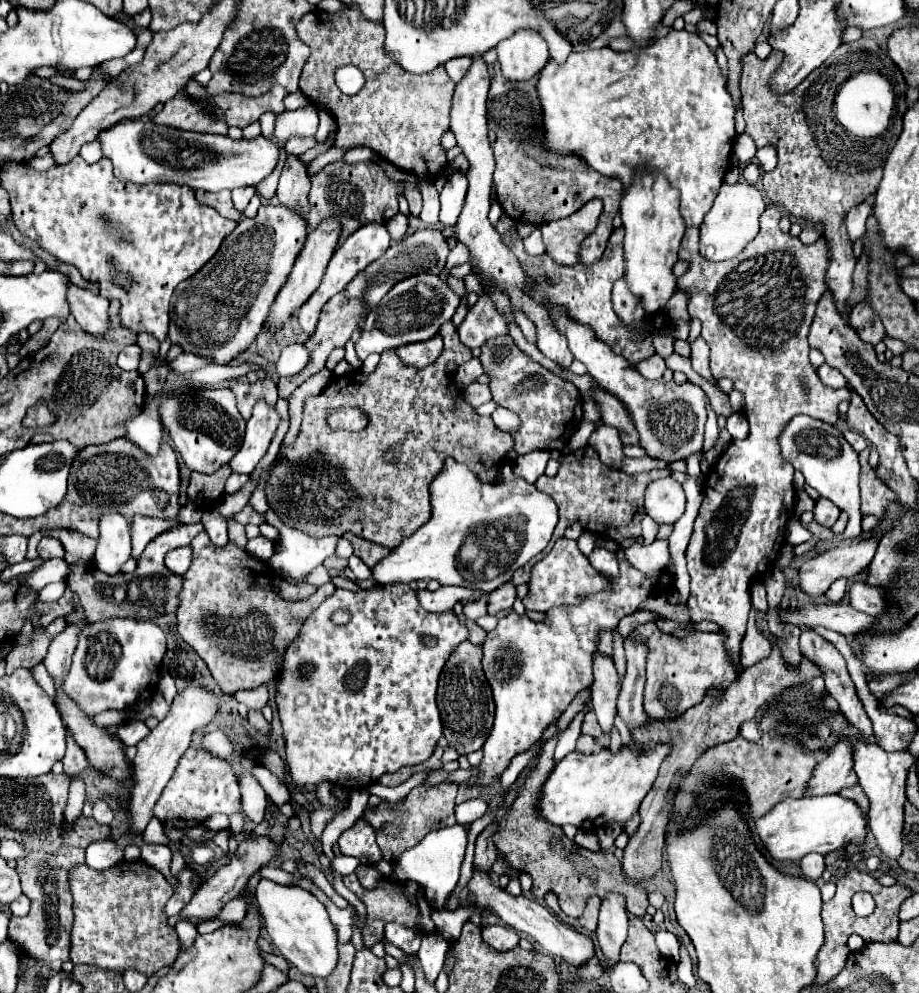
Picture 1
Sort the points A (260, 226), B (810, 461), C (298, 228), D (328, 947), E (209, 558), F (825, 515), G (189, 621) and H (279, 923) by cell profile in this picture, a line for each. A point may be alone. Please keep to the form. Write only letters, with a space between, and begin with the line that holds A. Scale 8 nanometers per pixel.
A C
B
D H
E G
F

